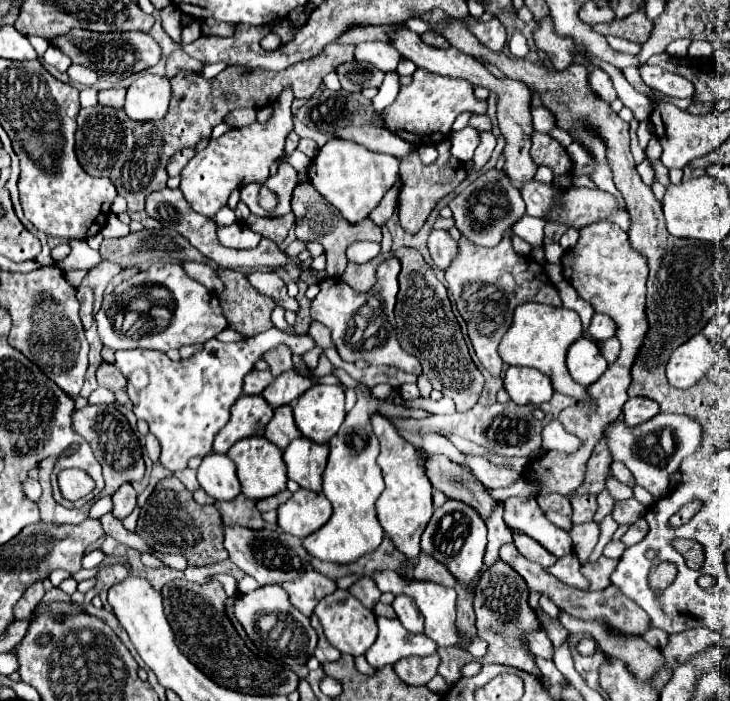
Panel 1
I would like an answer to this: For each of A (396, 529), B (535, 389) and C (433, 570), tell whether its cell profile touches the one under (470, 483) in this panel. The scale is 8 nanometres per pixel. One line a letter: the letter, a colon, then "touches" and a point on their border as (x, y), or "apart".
A: touches (428, 477)
B: apart
C: apart

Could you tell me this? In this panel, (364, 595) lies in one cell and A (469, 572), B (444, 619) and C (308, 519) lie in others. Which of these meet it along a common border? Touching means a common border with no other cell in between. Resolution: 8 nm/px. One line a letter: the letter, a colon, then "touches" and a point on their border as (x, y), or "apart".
A: apart
B: touches (375, 584)
C: apart

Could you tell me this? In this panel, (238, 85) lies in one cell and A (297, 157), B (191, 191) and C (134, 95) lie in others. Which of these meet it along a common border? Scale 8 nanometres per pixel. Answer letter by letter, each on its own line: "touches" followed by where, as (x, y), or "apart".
A: apart
B: touches (284, 91)
C: touches (156, 119)

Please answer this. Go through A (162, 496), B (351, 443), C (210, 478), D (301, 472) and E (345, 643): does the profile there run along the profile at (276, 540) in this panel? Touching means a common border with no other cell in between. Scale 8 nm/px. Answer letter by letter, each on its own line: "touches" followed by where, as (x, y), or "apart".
A: touches (223, 541)
B: touches (306, 549)
C: apart
D: apart
E: touches (323, 598)

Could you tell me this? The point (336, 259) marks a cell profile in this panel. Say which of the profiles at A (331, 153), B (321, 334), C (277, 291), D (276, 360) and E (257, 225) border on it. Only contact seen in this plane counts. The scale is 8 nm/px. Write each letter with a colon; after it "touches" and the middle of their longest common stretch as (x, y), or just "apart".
A: touches (334, 205)
B: apart
C: apart
D: apart
E: touches (295, 217)

